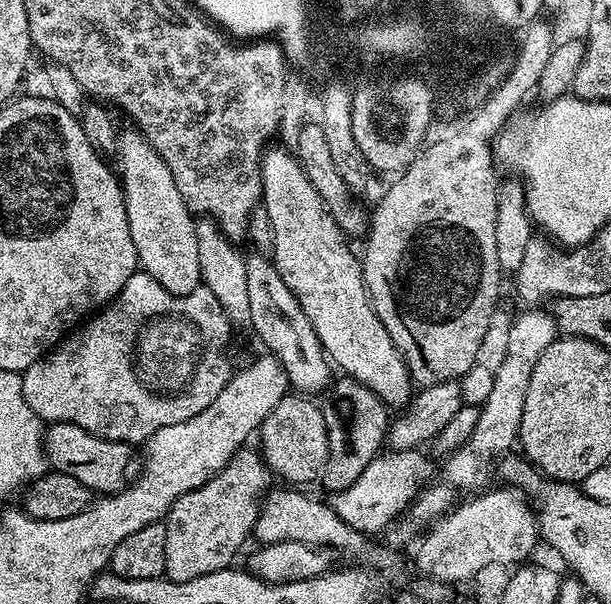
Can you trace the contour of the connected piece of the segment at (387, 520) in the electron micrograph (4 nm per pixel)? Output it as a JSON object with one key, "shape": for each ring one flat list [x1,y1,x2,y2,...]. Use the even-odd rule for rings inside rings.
{"shape":[[390,450,378,455,372,462,368,462,364,474,360,474,360,478,356,478,356,482,352,482,348,490,333,493,332,506,336,514,344,518,344,522,348,522,348,526,352,526,357,532,385,533,386,529,413,504,420,486,431,479,430,464,421,456,422,454,418,450,409,452]]}

